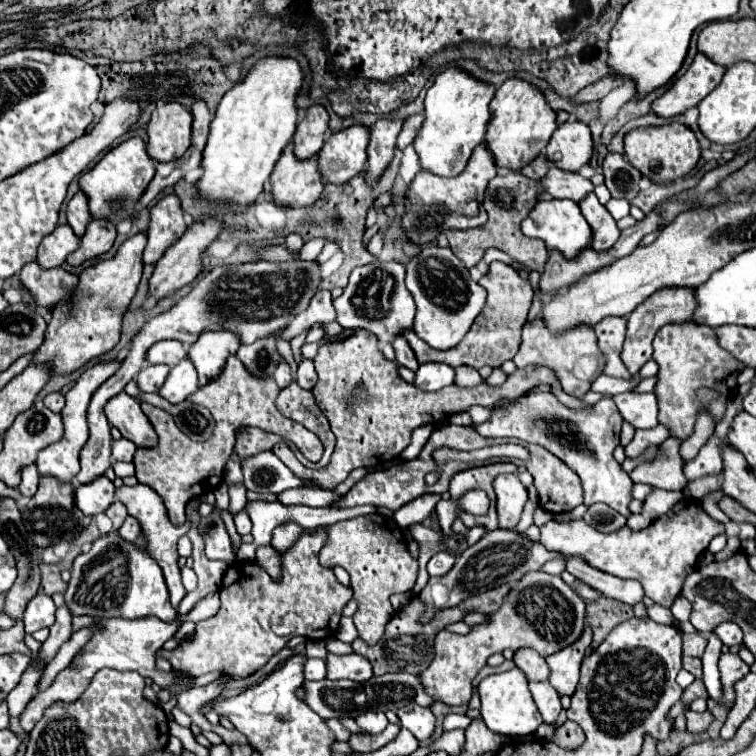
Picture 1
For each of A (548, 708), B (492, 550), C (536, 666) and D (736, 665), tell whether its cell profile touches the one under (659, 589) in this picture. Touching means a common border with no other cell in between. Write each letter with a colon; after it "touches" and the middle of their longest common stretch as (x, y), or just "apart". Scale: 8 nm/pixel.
A: apart
B: touches (549, 549)
C: apart
D: apart

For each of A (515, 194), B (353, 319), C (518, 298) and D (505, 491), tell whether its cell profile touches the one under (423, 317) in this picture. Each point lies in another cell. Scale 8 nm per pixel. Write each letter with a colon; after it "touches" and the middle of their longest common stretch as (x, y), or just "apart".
A: touches (458, 257)
B: touches (412, 297)
C: touches (464, 334)
D: apart

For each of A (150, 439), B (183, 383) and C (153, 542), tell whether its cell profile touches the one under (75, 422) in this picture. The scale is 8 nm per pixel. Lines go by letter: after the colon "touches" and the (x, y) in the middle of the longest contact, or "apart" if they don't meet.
A: apart
B: apart
C: apart

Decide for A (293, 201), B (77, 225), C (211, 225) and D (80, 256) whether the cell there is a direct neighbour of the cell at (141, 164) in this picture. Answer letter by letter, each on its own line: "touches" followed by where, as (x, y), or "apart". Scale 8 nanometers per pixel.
A: apart
B: touches (87, 203)
C: apart
D: touches (104, 220)

